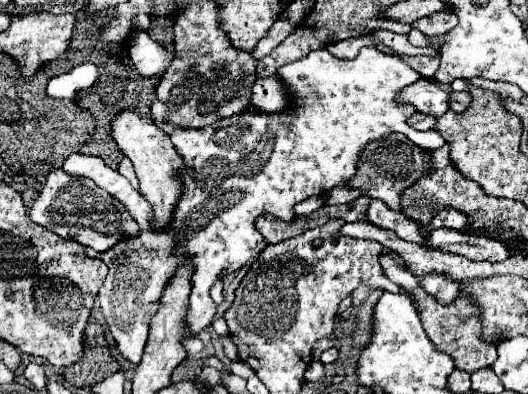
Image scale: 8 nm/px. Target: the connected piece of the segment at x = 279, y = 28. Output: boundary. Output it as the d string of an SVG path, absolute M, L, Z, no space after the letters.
M280 17L280 19L272 25L272 29L266 33L266 37L256 45L256 49L252 51L252 57L254 57L254 59L266 57L266 55L268 55L274 47L278 47L294 29L296 29L296 25L292 25L292 23L288 23L284 17Z

